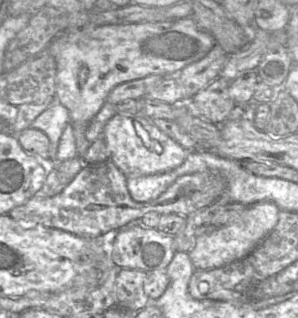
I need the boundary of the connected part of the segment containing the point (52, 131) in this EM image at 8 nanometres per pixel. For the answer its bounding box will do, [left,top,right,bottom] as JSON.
[30,102,69,161]

